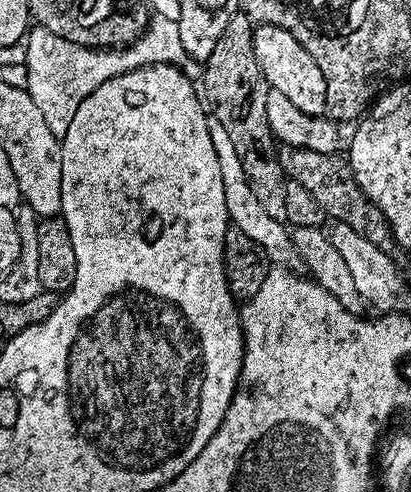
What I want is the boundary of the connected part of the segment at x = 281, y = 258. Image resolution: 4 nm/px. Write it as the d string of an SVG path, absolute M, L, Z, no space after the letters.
M212 120L207 130L213 139L213 151L217 151L217 163L221 163L221 181L225 183L225 207L230 224L249 235L252 246L260 249L275 266L283 271L304 268L299 252L293 247L293 241L288 226L277 219L269 219L269 214L261 207L261 202L253 196L253 187L249 187L249 179L245 179L245 171L241 168L241 159L237 159L237 151L233 151L233 143L221 127L221 123Z

